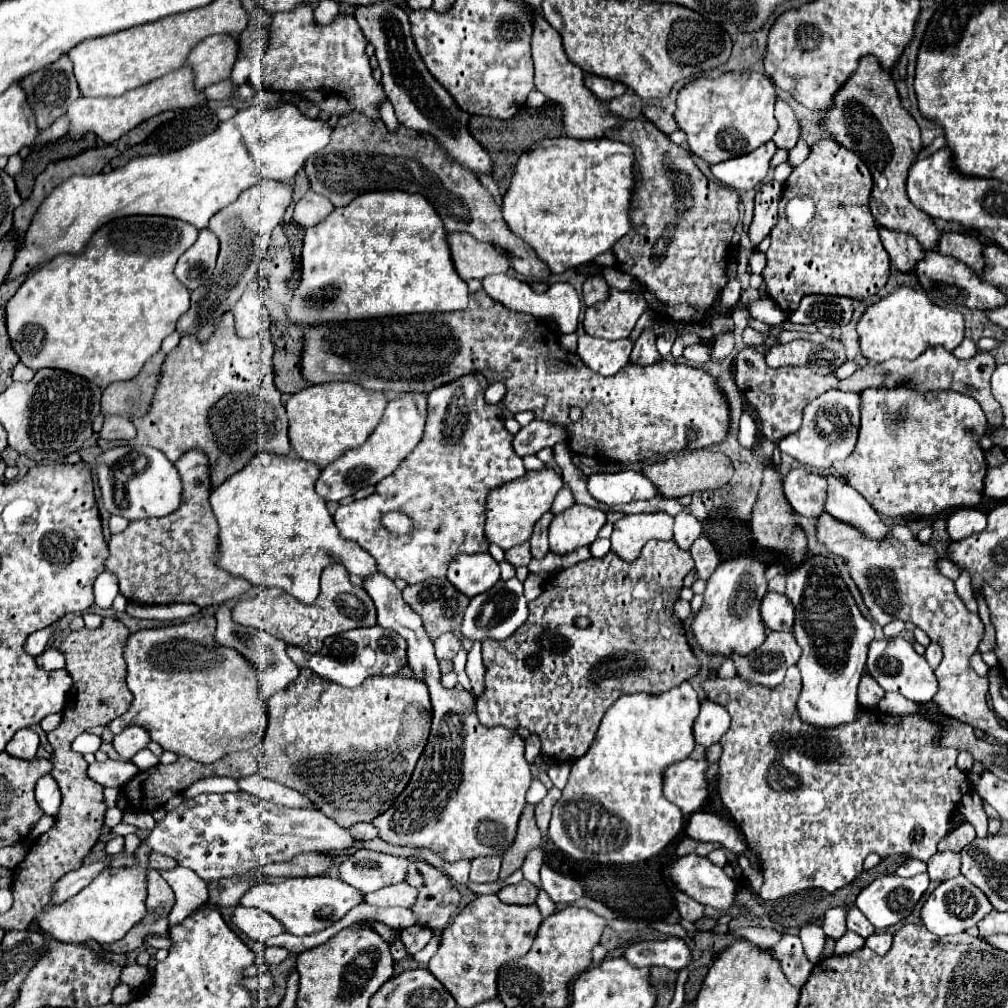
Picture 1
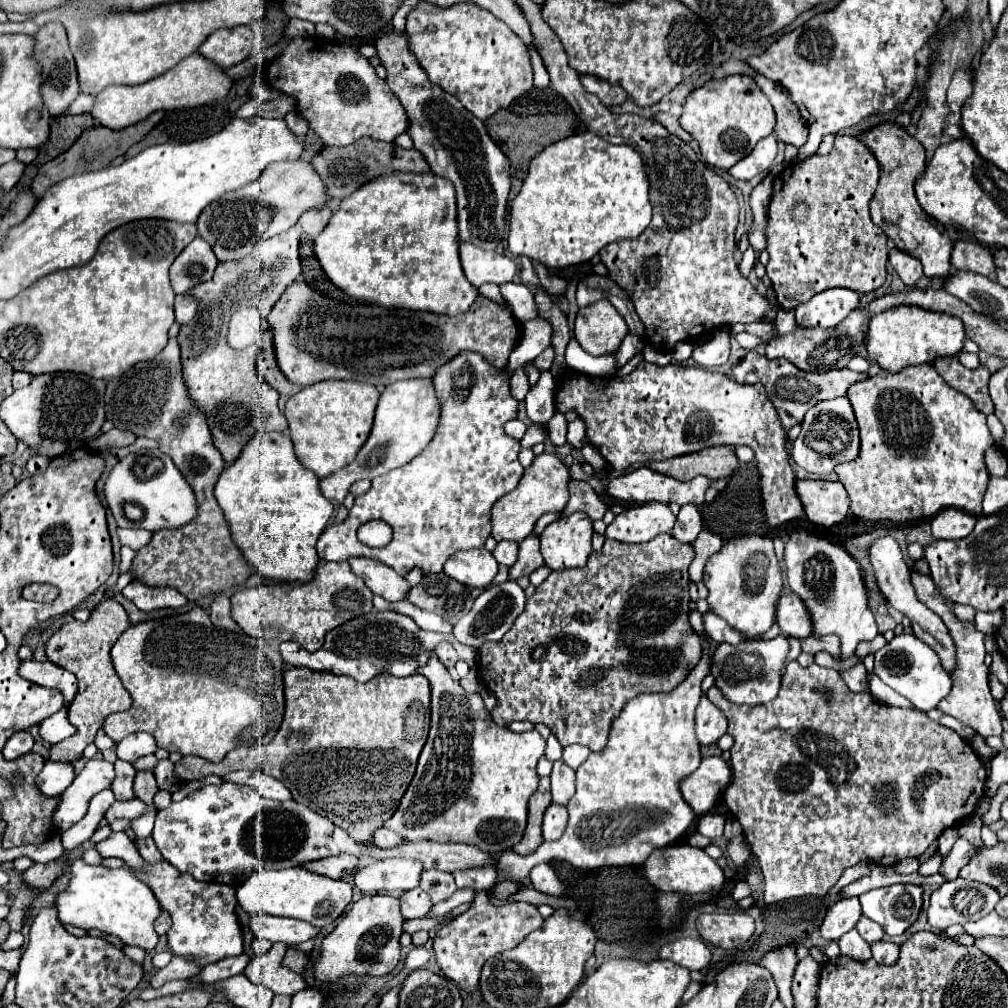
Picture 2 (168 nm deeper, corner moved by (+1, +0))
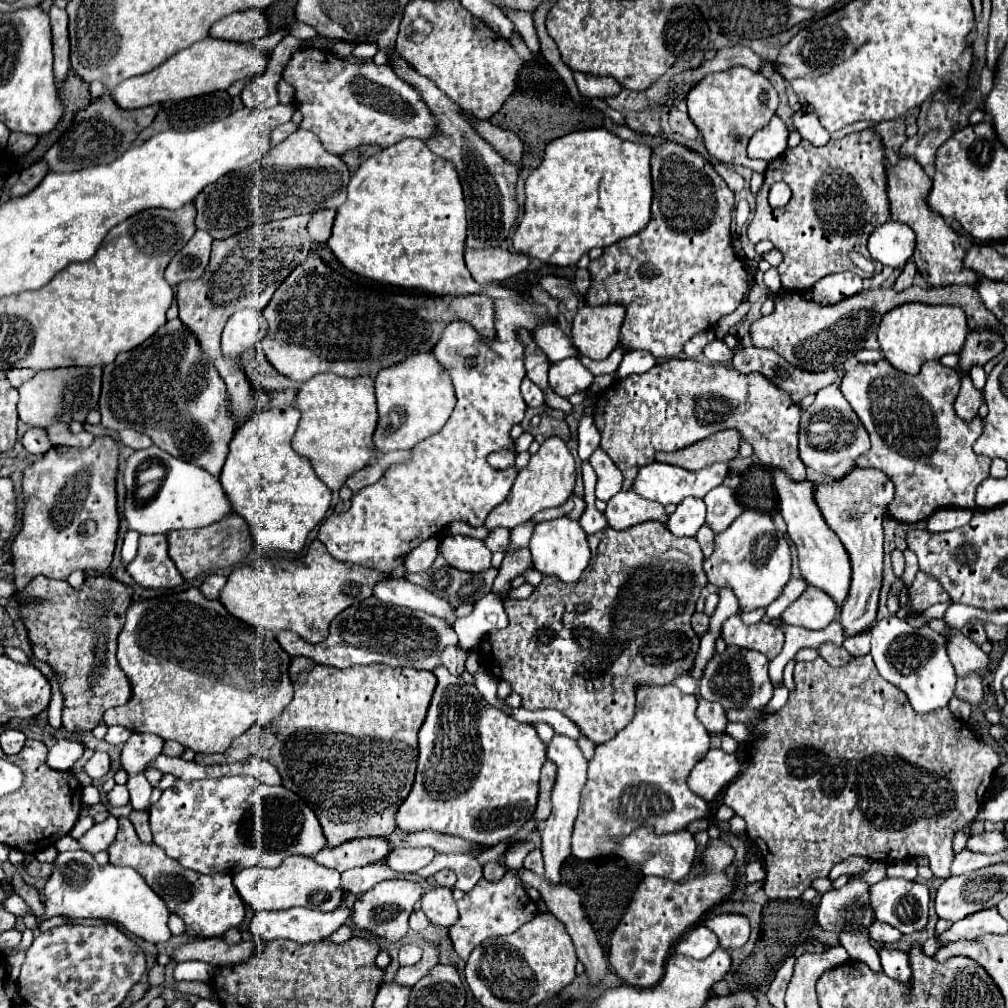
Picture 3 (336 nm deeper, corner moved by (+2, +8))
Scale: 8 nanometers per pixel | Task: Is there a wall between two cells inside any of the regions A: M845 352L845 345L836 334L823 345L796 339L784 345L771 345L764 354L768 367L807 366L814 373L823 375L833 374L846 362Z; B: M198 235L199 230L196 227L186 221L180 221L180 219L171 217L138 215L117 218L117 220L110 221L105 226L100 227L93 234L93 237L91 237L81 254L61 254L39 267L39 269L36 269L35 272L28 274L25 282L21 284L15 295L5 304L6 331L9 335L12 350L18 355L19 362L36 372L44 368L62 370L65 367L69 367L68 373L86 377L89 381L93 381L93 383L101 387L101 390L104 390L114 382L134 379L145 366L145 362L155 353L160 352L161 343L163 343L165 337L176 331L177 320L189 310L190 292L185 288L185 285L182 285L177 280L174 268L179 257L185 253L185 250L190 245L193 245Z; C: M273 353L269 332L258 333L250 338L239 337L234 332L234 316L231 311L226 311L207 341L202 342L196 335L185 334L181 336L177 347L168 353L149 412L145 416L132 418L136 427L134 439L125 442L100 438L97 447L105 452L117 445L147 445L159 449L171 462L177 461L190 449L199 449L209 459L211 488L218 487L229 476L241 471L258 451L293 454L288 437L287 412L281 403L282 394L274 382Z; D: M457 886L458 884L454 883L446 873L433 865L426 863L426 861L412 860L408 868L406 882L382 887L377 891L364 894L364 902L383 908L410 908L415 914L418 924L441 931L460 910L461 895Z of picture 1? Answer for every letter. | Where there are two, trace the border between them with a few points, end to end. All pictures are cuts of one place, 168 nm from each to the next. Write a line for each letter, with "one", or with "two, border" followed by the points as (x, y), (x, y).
A: one
B: one
C: one
D: two, border (405, 882), (408, 882), (417, 892), (416, 900), (410, 908)

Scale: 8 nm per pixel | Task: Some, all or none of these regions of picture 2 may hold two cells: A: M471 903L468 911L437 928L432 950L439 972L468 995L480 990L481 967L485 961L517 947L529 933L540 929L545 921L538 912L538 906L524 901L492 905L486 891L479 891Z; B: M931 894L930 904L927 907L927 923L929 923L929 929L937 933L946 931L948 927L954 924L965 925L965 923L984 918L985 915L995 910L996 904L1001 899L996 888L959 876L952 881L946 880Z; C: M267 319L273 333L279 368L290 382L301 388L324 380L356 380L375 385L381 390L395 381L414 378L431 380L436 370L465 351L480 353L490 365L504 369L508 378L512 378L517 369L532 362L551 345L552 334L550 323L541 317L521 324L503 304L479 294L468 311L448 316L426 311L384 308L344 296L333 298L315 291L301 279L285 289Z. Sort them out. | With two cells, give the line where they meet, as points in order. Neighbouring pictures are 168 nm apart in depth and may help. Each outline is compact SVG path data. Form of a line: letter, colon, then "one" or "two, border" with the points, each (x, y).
A: one
B: one
C: two, border (523, 324), (519, 343), (508, 356), (505, 368)

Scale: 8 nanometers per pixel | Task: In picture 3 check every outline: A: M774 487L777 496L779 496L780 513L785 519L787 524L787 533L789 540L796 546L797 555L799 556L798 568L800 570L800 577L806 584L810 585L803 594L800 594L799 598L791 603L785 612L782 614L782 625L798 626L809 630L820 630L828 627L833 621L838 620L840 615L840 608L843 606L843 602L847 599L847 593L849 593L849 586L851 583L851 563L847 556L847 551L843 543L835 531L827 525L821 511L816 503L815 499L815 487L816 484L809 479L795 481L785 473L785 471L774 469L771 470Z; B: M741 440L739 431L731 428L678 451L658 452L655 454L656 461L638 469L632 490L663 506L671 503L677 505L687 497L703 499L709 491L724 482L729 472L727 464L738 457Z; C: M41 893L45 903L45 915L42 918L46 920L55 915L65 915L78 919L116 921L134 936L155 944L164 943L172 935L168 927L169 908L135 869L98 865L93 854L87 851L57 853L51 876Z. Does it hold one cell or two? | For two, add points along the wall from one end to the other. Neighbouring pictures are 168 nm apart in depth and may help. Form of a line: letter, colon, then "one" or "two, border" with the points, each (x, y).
A: two, border (810, 586), (816, 586), (822, 590), (840, 607)
B: two, border (656, 460), (688, 469), (697, 469), (714, 462), (727, 463)
C: one

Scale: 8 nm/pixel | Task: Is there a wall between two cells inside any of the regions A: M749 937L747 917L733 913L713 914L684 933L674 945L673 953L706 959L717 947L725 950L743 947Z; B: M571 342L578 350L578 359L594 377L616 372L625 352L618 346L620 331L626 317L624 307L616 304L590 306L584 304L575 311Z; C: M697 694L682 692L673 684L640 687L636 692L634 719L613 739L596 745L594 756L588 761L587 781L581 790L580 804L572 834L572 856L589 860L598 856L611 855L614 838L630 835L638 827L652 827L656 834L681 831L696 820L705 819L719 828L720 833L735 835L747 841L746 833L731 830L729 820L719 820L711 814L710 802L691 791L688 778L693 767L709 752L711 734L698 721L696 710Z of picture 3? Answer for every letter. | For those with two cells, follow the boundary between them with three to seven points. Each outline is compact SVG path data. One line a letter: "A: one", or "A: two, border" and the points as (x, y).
A: two, border (702, 921), (716, 936), (720, 946)
B: two, border (618, 346), (602, 359), (592, 359), (579, 355)
C: one

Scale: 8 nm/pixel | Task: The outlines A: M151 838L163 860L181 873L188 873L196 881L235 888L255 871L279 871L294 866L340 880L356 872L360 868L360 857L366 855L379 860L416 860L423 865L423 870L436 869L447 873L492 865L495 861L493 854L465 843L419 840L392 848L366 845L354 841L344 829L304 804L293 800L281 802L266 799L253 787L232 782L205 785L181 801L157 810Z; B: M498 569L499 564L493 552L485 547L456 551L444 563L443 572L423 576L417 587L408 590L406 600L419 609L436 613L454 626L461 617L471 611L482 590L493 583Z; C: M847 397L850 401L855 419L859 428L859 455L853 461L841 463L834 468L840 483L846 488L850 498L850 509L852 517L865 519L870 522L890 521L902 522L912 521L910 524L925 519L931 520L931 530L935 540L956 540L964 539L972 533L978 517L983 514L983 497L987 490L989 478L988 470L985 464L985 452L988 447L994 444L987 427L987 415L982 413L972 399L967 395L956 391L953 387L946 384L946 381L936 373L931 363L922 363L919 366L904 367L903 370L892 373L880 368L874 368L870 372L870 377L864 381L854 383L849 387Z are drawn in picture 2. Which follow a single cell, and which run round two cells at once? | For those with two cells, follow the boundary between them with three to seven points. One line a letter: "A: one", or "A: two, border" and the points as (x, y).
A: two, border (359, 858), (347, 852), (340, 852), (323, 858), (307, 860), (298, 865)
B: two, border (443, 572), (466, 586), (481, 590)
C: two, border (977, 517), (961, 509), (947, 507), (940, 510), (930, 519)

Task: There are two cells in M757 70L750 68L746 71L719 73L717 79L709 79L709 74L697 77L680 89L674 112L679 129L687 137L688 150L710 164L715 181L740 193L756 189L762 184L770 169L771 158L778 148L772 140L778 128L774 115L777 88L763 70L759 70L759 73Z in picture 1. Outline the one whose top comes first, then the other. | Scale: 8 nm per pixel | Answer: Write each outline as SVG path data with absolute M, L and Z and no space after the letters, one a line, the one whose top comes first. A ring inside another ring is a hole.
M763 70L719 73L717 79L705 74L697 77L679 91L674 118L687 137L687 148L692 154L716 165L734 157L747 155L760 145L772 140L778 121L774 115L778 95L773 83Z
M773 140L760 145L747 155L710 165L715 181L737 192L747 192L765 180L776 149Z

